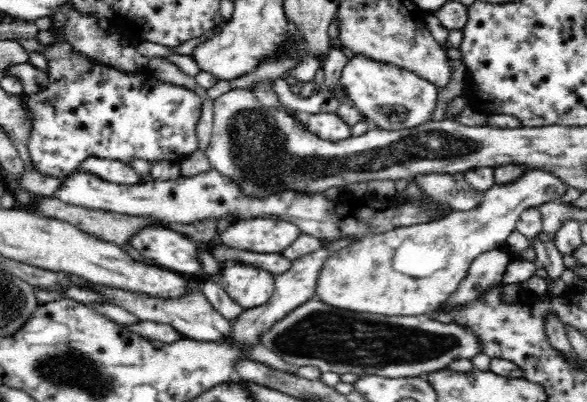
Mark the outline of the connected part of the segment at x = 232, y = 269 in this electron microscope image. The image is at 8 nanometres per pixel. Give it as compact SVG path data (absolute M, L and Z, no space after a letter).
M224 263L216 280L228 296L245 310L264 305L275 289L274 276L266 269L241 263Z

